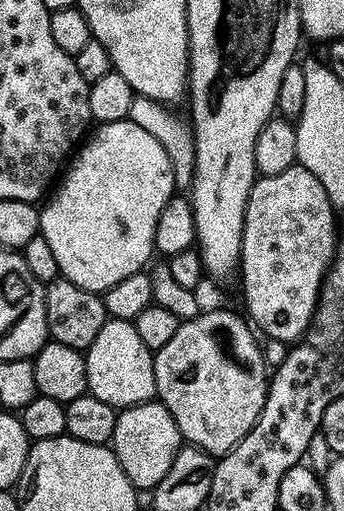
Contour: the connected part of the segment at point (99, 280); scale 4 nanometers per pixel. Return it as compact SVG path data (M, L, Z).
M131 120L100 124L94 130L96 132L92 131L86 137L85 143L66 165L58 181L60 184L55 197L53 192L50 199L42 205L39 231L42 243L47 243L47 248L59 267L58 275L62 279L77 282L77 286L85 290L102 294L123 278L148 267L147 259L155 252L155 223L165 202L176 195L177 179L169 148Z

